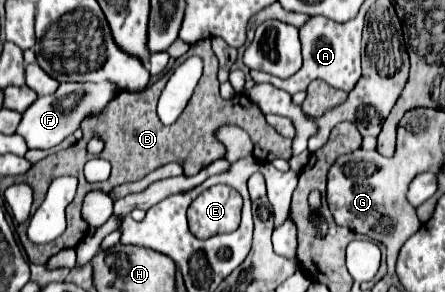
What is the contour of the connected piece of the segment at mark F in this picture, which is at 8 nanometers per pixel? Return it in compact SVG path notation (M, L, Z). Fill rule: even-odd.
M114 82L60 84L54 94L40 96L22 114L22 122L20 122L18 130L16 130L16 134L20 134L30 148L52 148L52 146L60 144L66 136L74 134L80 128L80 124L82 124L84 118L88 118L92 114L100 114L100 110L104 110L104 106L108 106L108 102L118 92L120 92L120 88Z

